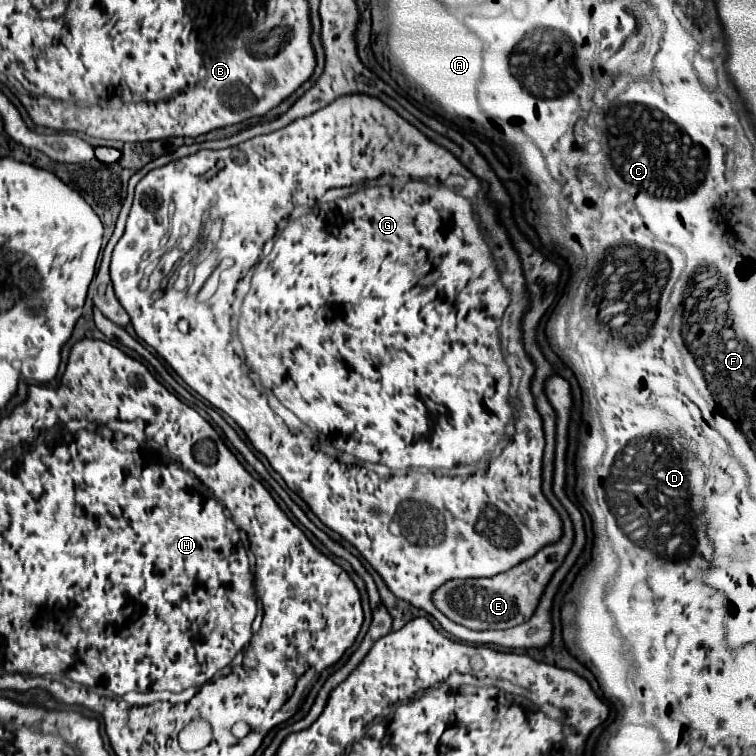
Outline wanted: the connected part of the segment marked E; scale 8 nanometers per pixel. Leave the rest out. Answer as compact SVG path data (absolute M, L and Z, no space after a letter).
M553 501L553 505L561 513L561 519L563 519L561 541L557 541L555 545L543 547L535 557L515 565L507 573L499 573L499 575L487 577L487 579L447 581L433 595L437 609L441 613L445 613L447 617L451 617L451 621L465 625L467 629L475 629L475 631L511 629L511 627L517 627L517 625L523 625L525 621L529 621L533 617L535 609L539 607L539 601L541 601L551 577L555 575L555 571L563 565L565 557L569 555L569 551L573 547L573 539L575 539L573 523L571 523L565 507L557 505L557 501Z

